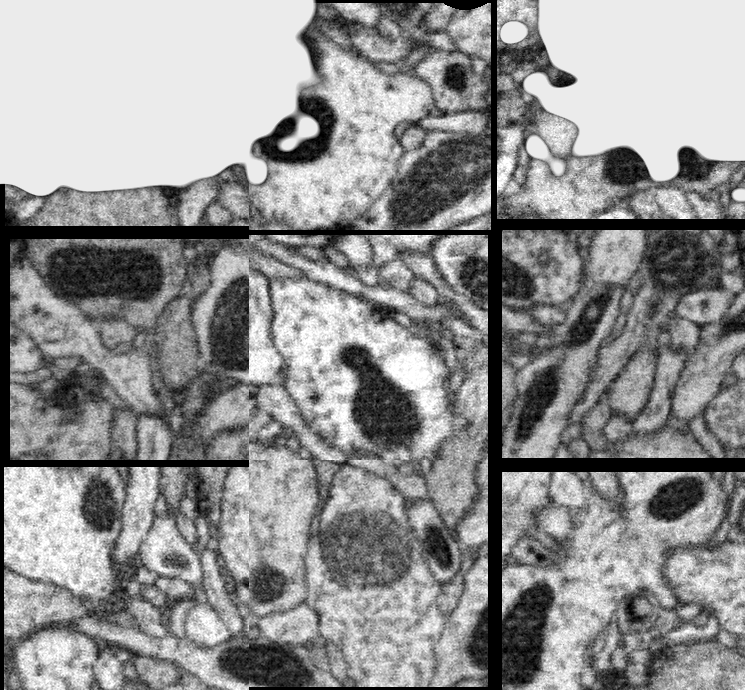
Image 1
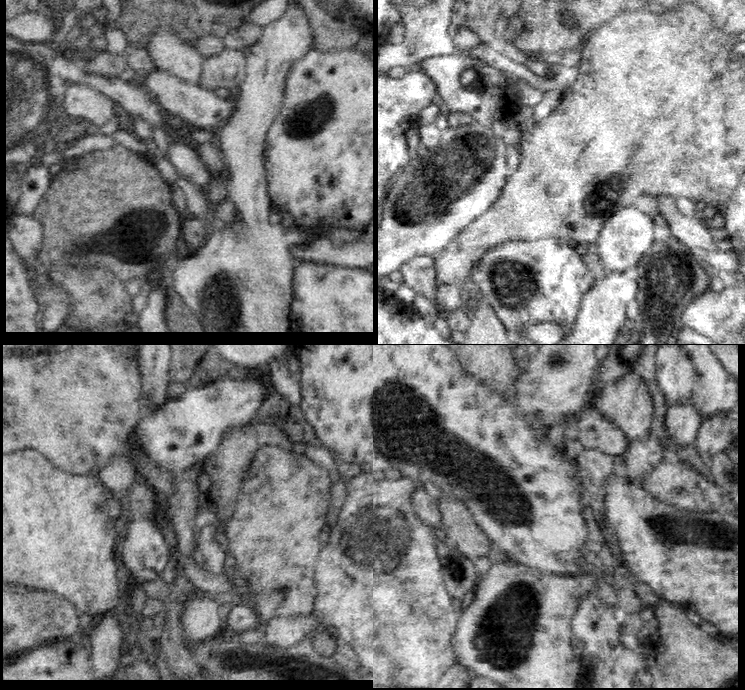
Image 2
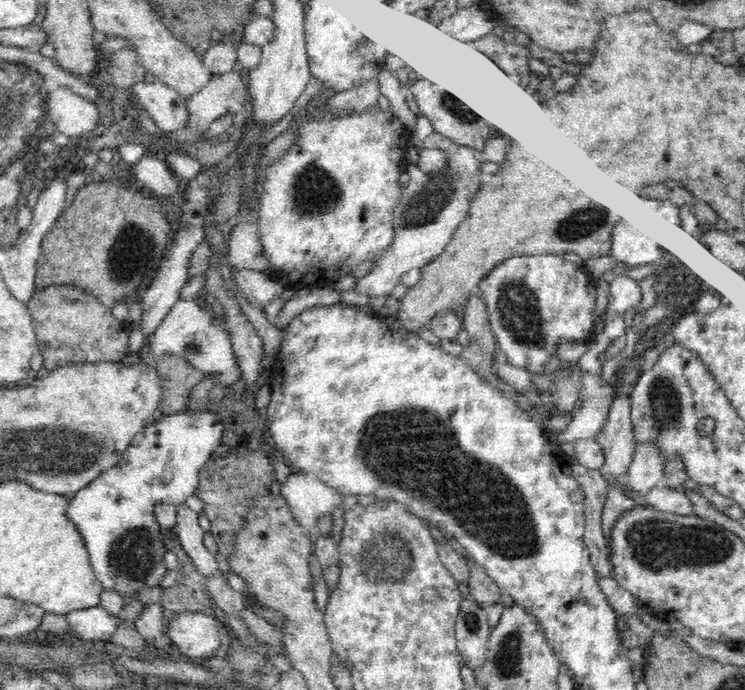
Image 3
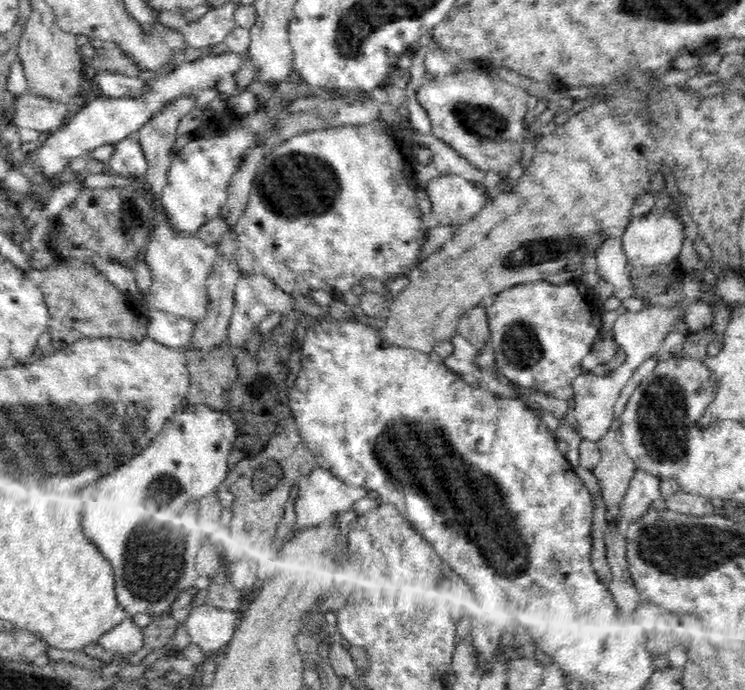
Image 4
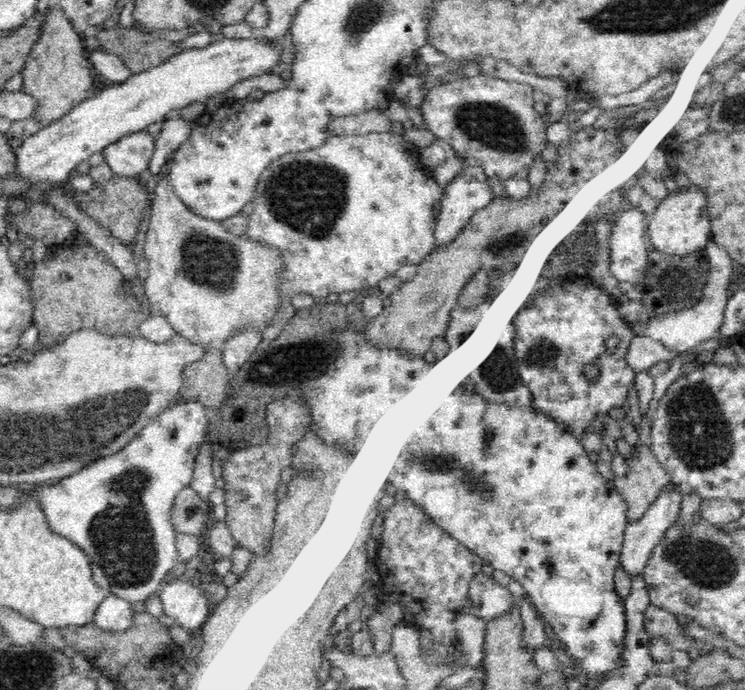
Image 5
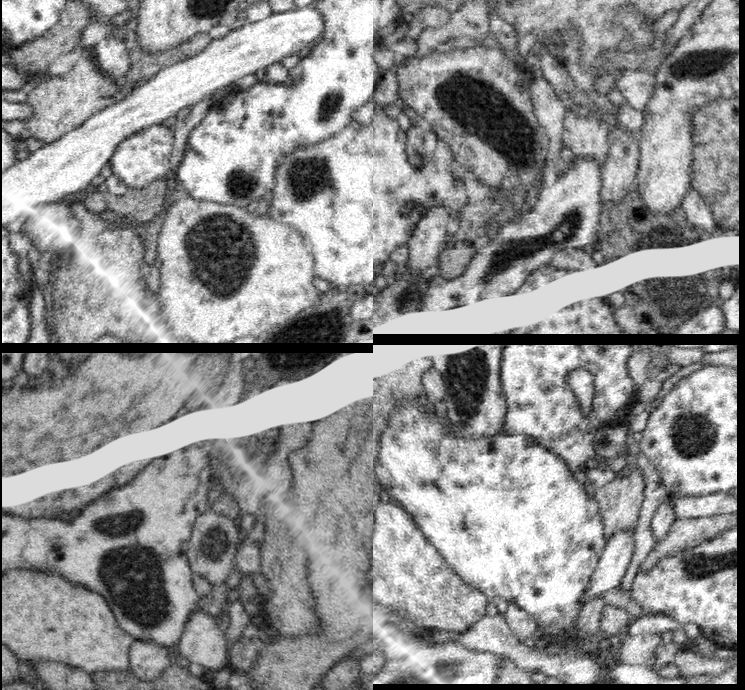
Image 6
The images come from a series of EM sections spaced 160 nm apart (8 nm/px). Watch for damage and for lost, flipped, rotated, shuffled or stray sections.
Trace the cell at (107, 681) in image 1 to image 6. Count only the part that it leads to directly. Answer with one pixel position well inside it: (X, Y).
(148, 660)

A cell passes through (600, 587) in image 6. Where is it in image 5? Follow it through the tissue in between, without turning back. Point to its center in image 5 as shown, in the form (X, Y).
(641, 537)

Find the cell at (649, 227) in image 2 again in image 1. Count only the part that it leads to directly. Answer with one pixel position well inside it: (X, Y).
(615, 251)

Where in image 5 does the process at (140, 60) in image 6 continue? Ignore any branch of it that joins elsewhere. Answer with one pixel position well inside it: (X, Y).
(144, 51)

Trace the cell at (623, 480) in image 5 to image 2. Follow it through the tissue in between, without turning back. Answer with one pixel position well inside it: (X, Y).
(627, 406)

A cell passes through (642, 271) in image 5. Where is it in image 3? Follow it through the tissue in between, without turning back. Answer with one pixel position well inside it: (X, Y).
(625, 294)

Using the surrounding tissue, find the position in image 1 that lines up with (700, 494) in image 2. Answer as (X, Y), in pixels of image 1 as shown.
(699, 502)

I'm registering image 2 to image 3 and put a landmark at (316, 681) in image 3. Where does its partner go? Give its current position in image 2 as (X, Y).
(305, 647)

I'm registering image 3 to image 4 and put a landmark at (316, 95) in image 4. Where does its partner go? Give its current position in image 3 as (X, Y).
(325, 112)

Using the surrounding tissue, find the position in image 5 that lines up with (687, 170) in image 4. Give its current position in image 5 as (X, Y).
(694, 179)

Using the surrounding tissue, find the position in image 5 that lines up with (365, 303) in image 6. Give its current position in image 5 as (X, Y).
(369, 319)

